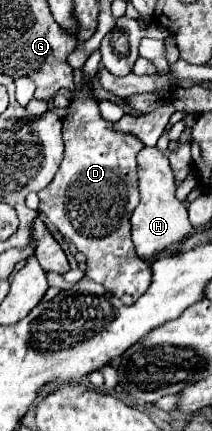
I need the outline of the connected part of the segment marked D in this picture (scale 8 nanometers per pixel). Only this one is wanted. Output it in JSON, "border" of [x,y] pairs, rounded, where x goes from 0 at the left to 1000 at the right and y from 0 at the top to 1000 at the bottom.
{"border":[[[382,190],[297,274],[307,362],[250,422],[184,445],[203,492],[307,557],[410,594],[410,640],[486,659],[580,705],[627,705],[712,659],[712,617],[637,589],[608,506],[656,473],[646,353],[684,339],[646,316],[561,306],[467,260],[429,190]]]}

